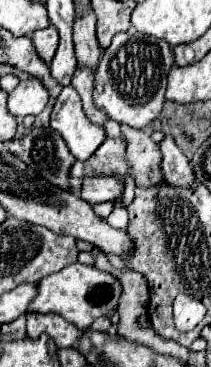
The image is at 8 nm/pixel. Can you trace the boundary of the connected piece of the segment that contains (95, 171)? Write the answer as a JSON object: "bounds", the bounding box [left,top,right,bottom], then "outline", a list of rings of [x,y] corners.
{"bounds":[70,137,130,177],"outline":[[[106,137],[106,141],[96,149],[96,153],[86,161],[76,161],[70,173],[72,177],[100,177],[100,175],[126,177],[130,167],[124,155],[126,155],[126,141],[122,137],[120,139]]]}

